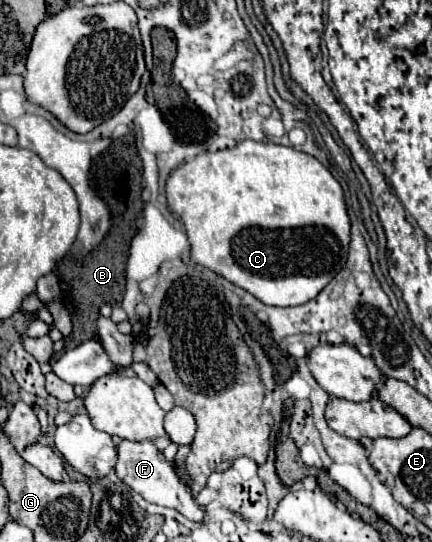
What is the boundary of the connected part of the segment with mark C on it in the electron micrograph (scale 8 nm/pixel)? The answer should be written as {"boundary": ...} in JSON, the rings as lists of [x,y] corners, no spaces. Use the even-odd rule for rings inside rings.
{"boundary":[[[245,140],[227,150],[203,152],[171,172],[165,194],[169,210],[183,220],[191,242],[191,260],[247,290],[267,306],[301,306],[309,302],[347,260],[351,224],[343,190],[319,160],[295,148]]]}

